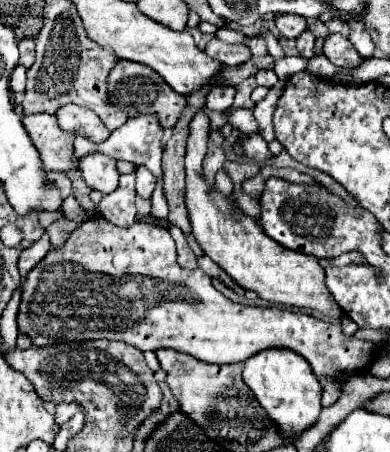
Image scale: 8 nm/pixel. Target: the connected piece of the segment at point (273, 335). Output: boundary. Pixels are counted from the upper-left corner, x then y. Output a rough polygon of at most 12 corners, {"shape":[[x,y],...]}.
{"shape":[[84,220],[22,282],[38,348],[208,364],[290,348],[346,380],[374,344],[224,298],[158,224]]}

